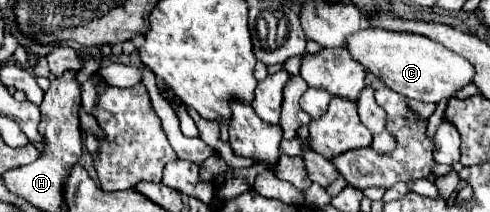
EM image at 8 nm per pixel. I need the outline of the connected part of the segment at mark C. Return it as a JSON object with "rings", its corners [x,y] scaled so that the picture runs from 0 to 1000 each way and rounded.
{"rings":[[[747,127],[706,175],[706,231],[722,288],[735,288],[792,420],[861,486],[898,486],[906,458],[927,458],[927,429],[955,401],[967,354],[967,316],[947,269],[935,269],[906,212],[845,156]]]}

